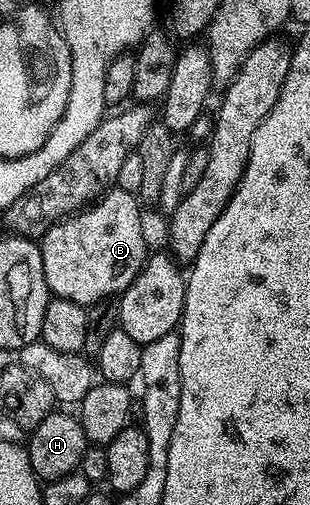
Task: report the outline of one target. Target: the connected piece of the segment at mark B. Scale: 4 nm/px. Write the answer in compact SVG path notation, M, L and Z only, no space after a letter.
M116 186L109 189L104 196L93 201L72 216L66 216L52 224L45 235L40 237L43 274L50 293L56 299L70 300L86 306L116 297L139 274L147 259L145 252L145 232L141 229L141 208L138 197L132 192L125 192Z

